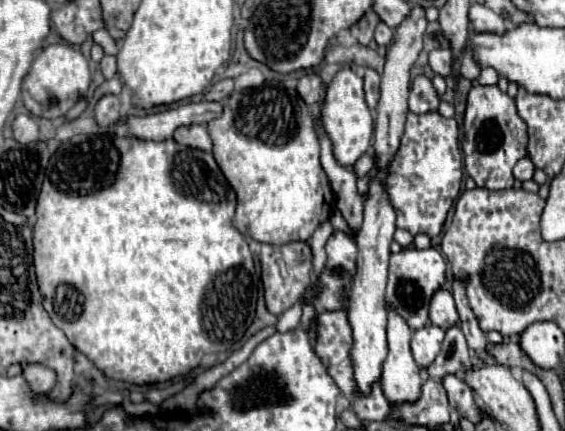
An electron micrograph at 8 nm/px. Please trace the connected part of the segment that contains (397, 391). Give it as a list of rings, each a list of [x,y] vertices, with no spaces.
[[[389,308],[389,326],[387,326],[389,354],[383,362],[383,372],[381,372],[381,380],[379,380],[383,394],[389,402],[415,402],[421,394],[423,380],[419,376],[419,366],[415,364],[415,360],[411,356],[411,348],[409,348],[411,336],[413,336],[413,330],[407,328],[407,322],[397,312],[391,312],[391,308]]]

